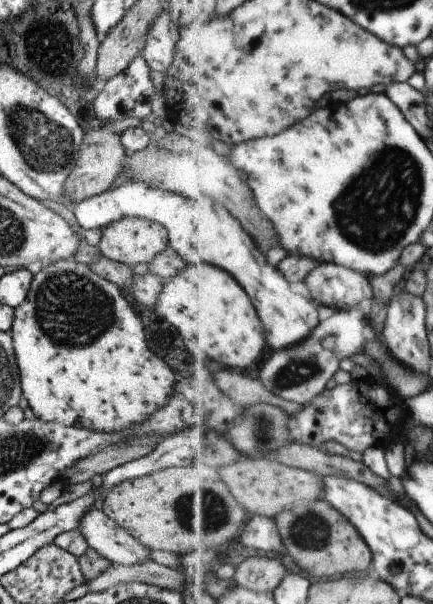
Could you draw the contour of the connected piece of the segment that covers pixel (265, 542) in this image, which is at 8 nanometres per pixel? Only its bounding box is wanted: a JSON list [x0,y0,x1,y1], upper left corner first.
[241,515,284,552]

